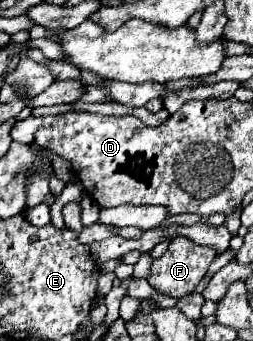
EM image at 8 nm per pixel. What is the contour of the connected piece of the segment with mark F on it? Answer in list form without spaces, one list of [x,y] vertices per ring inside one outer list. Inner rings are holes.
[[[173,238],[169,242],[169,250],[161,258],[153,260],[147,282],[165,296],[173,296],[173,298],[187,296],[201,282],[201,278],[205,276],[213,258],[215,258],[215,250],[211,250],[207,246],[199,246],[199,244],[191,242],[189,238]]]

